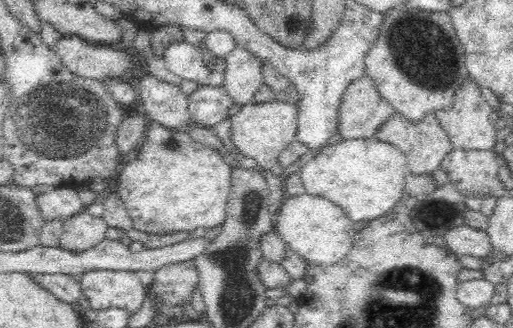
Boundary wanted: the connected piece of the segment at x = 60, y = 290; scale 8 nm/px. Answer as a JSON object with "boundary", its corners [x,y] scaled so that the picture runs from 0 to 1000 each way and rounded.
{"boundary":[[[60,835],[76,872],[96,887],[111,915],[150,936],[152,918],[164,909],[152,845],[127,835]]]}

